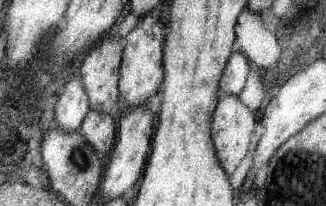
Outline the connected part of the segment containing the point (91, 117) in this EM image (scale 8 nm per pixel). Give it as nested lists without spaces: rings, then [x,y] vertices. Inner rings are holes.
[[[90,109],[82,121],[80,131],[103,159],[116,144],[116,122],[110,114]]]

